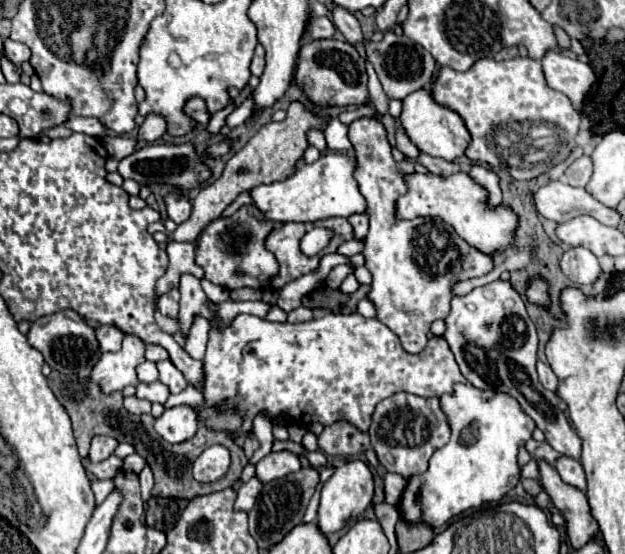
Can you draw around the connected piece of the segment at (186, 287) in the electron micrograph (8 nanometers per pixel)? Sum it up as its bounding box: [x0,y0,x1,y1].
[179,274,213,336]

